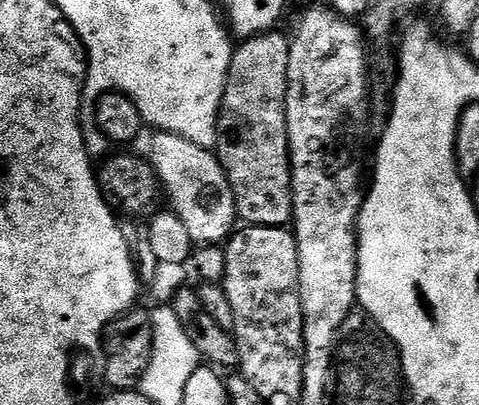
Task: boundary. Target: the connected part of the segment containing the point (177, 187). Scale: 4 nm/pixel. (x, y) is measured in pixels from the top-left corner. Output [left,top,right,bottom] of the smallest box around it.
[150,131,238,245]

